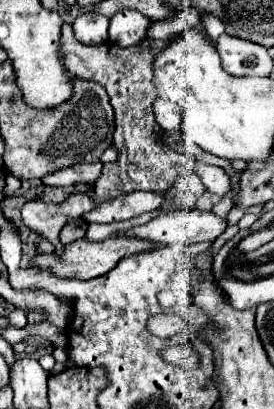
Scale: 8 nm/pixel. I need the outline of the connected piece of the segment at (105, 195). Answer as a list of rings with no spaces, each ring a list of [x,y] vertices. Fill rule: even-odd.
[[[64,23],[60,37],[60,57],[68,73],[74,73],[82,79],[96,81],[106,87],[110,103],[116,113],[116,129],[114,129],[114,147],[120,151],[120,159],[114,163],[106,163],[100,179],[94,189],[102,201],[126,195],[130,191],[162,191],[166,193],[178,175],[186,175],[194,171],[194,163],[186,161],[186,155],[176,153],[174,149],[162,149],[162,129],[154,119],[152,105],[158,99],[156,85],[152,81],[150,63],[154,55],[164,47],[164,41],[144,39],[132,47],[116,47],[114,43],[102,45],[82,45],[72,31],[70,23]]]

